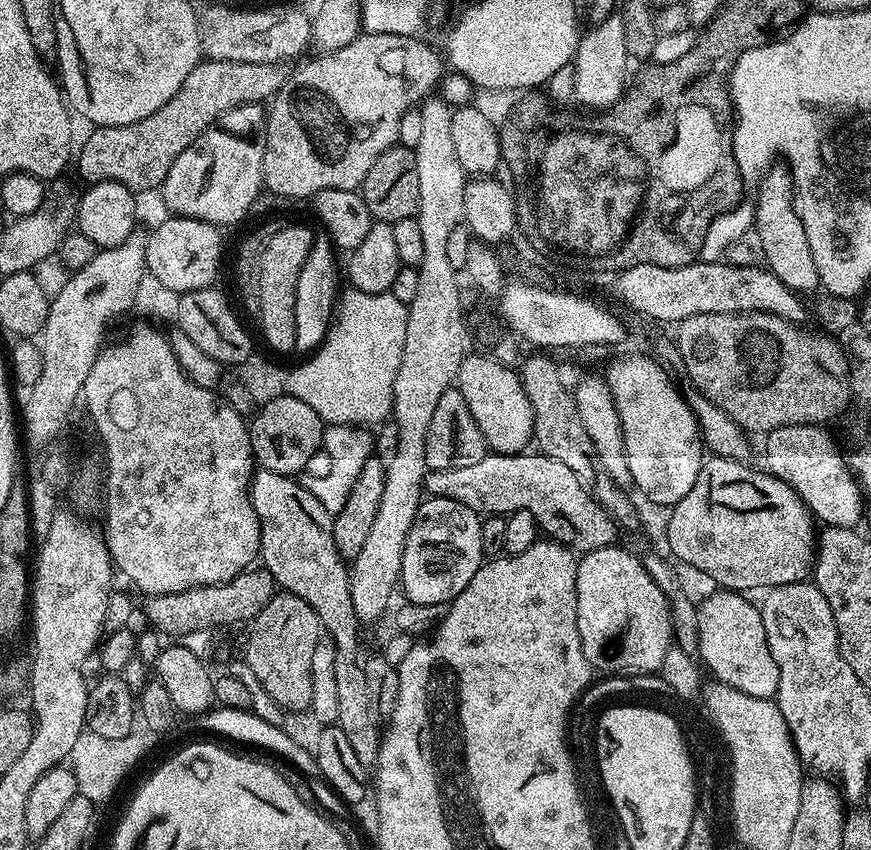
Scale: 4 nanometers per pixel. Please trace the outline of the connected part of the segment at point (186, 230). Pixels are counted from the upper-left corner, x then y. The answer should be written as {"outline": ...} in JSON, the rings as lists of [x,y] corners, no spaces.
{"outline":[[[172,216],[162,226],[151,229],[147,237],[148,249],[144,259],[147,273],[177,293],[213,287],[215,280],[212,279],[220,268],[220,232],[215,224]]]}

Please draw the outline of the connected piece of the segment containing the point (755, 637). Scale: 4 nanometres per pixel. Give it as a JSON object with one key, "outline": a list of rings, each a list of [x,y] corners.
{"outline":[[[717,590],[712,596],[705,597],[699,605],[697,622],[702,664],[716,675],[713,677],[719,683],[734,686],[734,690],[742,690],[742,694],[750,694],[754,698],[772,700],[778,690],[778,662],[774,662],[774,654],[770,654],[770,646],[766,642],[766,626],[762,626],[760,609],[748,599],[747,595],[739,592]]]}

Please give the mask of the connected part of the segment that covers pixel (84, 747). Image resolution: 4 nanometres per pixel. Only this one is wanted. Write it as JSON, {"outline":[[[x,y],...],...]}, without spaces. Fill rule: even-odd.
{"outline":[[[138,710],[134,716],[131,733],[126,738],[107,740],[87,728],[78,736],[68,759],[68,767],[75,776],[77,793],[87,798],[93,804],[108,801],[119,788],[124,778],[133,770],[134,766],[160,740],[155,738],[147,717],[143,717]]]}

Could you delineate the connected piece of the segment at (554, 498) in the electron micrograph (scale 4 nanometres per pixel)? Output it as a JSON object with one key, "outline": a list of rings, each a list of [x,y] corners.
{"outline":[[[486,454],[482,462],[474,462],[474,466],[454,466],[450,470],[431,469],[424,476],[424,490],[429,497],[441,496],[450,498],[450,502],[462,502],[471,512],[484,516],[507,517],[509,512],[530,510],[536,520],[537,529],[545,537],[555,540],[565,547],[583,554],[599,548],[610,548],[617,543],[616,532],[618,525],[610,513],[595,500],[591,491],[580,481],[581,477],[563,462],[543,454],[528,456],[517,454],[515,456],[502,456],[499,454]]]}

